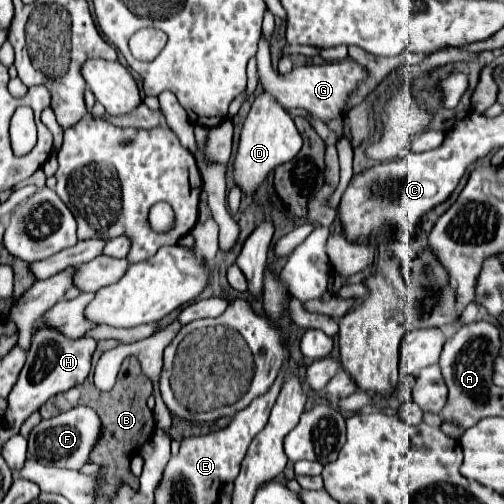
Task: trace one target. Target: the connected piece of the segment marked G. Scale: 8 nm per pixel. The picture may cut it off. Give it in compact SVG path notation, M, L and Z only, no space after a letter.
M261 34L261 42L257 46L255 60L257 60L259 82L267 94L271 94L283 108L309 110L321 122L341 116L347 94L353 92L357 88L357 84L367 76L365 70L349 58L341 60L341 62L325 62L321 66L301 66L301 68L293 68L293 72L289 72L289 74L279 74L273 70L273 66L269 62L269 48L267 48L267 40L263 38L263 34Z

